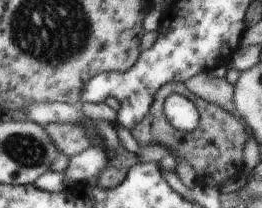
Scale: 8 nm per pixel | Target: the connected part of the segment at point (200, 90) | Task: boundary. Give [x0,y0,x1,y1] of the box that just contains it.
[184,72,242,119]

